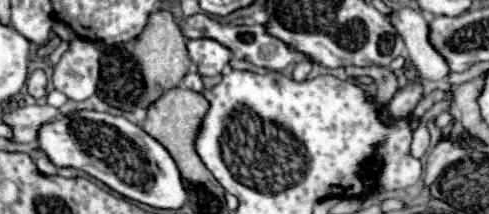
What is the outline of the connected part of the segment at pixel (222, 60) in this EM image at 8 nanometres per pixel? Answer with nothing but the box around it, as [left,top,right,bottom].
[187,38,233,76]

